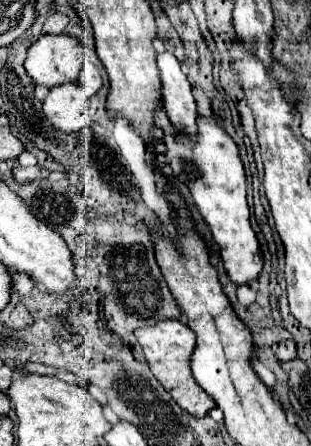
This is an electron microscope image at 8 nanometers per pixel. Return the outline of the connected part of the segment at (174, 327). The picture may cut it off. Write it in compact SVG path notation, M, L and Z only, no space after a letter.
M169 318L169 320L157 322L155 326L139 328L135 332L135 336L145 352L145 358L151 366L151 372L155 374L155 378L161 382L161 386L173 396L173 400L183 410L187 410L195 418L203 418L203 416L207 416L209 410L213 410L217 406L215 400L195 382L195 378L191 374L189 360L191 360L191 354L195 350L195 334L189 326L185 326L183 322L179 322L175 318Z

